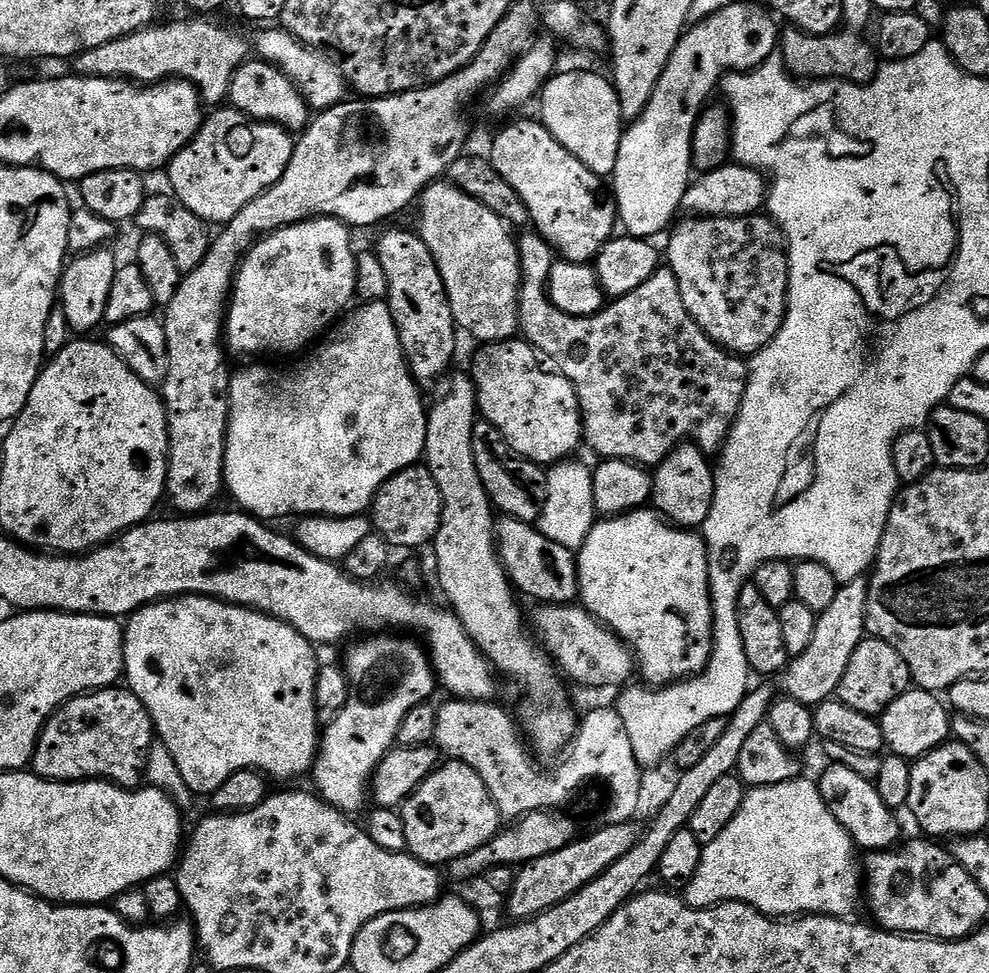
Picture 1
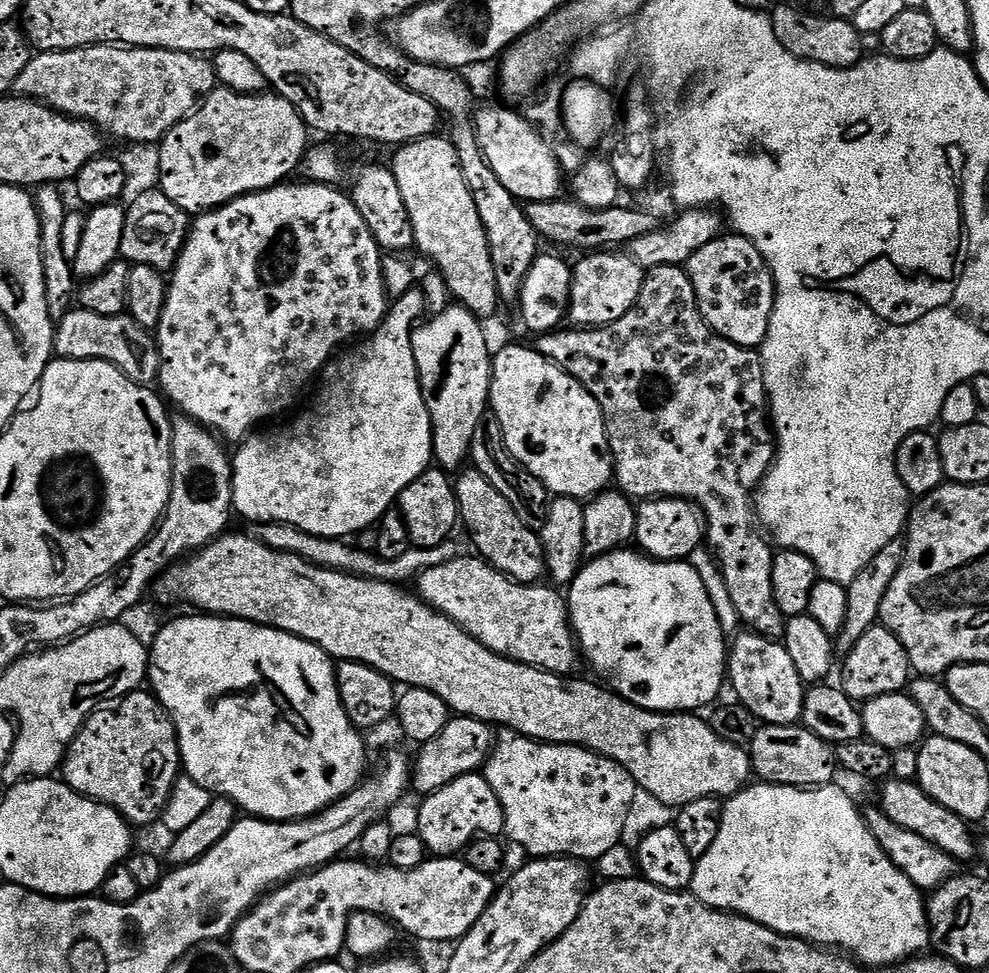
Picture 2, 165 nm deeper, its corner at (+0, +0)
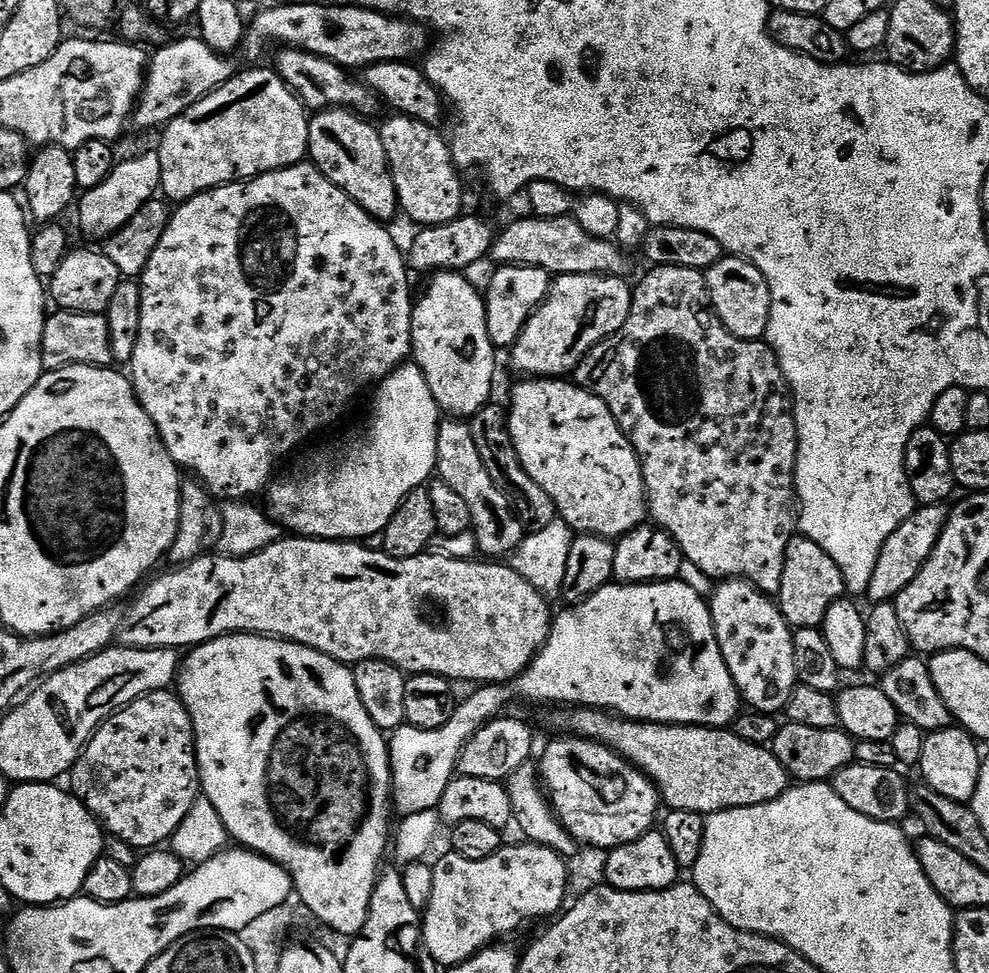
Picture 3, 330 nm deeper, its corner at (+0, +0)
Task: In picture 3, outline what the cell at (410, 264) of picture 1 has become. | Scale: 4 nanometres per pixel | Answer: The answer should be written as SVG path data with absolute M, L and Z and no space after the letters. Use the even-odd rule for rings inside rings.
M325 108L308 121L308 156L317 170L374 219L389 222L400 212L394 190L392 171L388 169L386 146L382 146L380 129L365 117L347 108Z

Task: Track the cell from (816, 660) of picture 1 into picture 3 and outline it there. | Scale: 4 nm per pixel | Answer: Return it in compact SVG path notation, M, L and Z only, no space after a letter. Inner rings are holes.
M947 503L917 507L912 516L906 518L906 522L902 522L902 526L898 526L898 530L890 534L890 538L886 538L878 554L878 566L874 566L874 574L870 578L870 586L866 593L867 599L870 598L869 601L872 604L886 604L895 601L896 596L902 590L906 590L910 582L914 582L914 578L930 558L942 534L944 524L948 521L949 511Z

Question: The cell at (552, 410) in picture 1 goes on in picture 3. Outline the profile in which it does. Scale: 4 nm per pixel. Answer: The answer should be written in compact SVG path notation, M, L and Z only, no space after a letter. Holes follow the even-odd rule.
M524 378L519 382L521 384L512 392L512 405L507 405L506 408L510 438L514 442L514 450L518 450L518 458L522 462L526 474L530 474L530 478L534 478L534 482L538 482L538 486L542 486L542 490L546 490L546 494L550 494L559 519L567 522L573 533L585 536L606 536L609 538L625 536L630 530L634 530L645 523L646 501L640 459L636 457L636 451L633 450L632 443L624 437L624 432L618 426L614 414L610 414L606 402L602 402L602 398L598 398L593 392L588 392L585 388L580 387L579 384L569 382L564 378Z

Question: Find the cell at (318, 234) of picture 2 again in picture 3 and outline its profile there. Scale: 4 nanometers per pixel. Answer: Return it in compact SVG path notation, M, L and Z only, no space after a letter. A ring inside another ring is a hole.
M301 162L289 168L279 168L261 176L253 176L251 180L235 184L223 184L220 188L212 188L208 192L200 192L194 198L183 201L177 208L180 209L177 212L175 209L169 215L166 234L162 234L162 239L158 242L157 248L154 249L154 254L150 254L150 262L146 262L146 270L138 278L138 283L142 290L142 324L138 329L138 346L134 350L134 358L130 365L132 388L136 392L136 397L142 406L142 410L146 410L146 414L150 414L150 422L154 422L154 426L158 430L158 434L162 438L170 458L176 463L177 468L199 480L213 497L219 498L219 496L224 496L223 499L225 501L244 502L249 499L247 496L256 496L260 491L261 495L273 483L274 477L277 475L277 473L275 474L276 467L279 466L280 460L286 459L299 444L306 443L311 436L316 436L319 432L326 431L331 424L338 423L351 410L352 403L359 398L360 391L363 388L375 389L381 380L384 380L397 366L405 363L412 356L414 292L412 296L412 288L408 285L410 269L406 263L406 256L402 248L396 245L395 238L384 229L387 227L381 221L374 219L366 210L362 210L362 206L358 206L358 202L354 202L341 188L334 186L334 182L330 182L330 178L323 176L317 170L316 165L311 162Z

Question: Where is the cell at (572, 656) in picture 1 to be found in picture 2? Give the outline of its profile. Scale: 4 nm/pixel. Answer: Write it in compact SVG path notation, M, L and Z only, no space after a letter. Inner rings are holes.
M467 554L421 572L418 584L418 595L425 604L449 616L492 652L556 676L571 677L575 673L578 645L568 619L568 601L556 593L559 591L555 587L520 584L479 558L471 560Z

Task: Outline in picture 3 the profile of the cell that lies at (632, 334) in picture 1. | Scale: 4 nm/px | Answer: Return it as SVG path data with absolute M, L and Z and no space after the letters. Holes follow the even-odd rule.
M652 266L652 267L649 267L649 268L648 268L648 269L647 269L647 270L648 270L648 271L649 271L649 272L648 272L648 273L646 273L646 274L645 274L645 276L644 276L644 277L642 277L642 278L641 278L641 280L640 280L640 281L638 281L638 282L637 282L637 281L635 281L635 284L634 284L634 287L633 287L633 290L632 290L632 305L631 305L631 306L630 306L630 314L629 314L629 315L628 315L628 317L627 317L627 318L626 318L626 322L625 322L625 323L624 323L624 325L623 325L623 326L622 326L622 330L618 330L618 331L617 331L617 332L615 332L615 333L614 333L614 334L613 334L613 336L611 336L611 337L610 337L610 338L606 338L606 339L605 339L605 340L604 340L604 341L603 341L603 342L602 342L602 343L601 343L601 344L599 344L599 345L598 345L598 346L594 346L594 350L593 350L593 351L592 351L592 352L591 352L591 353L590 353L590 355L589 355L589 356L587 356L587 358L585 358L585 360L584 360L584 361L582 361L582 363L581 363L581 364L580 364L580 365L579 365L579 366L577 366L577 368L576 368L576 371L575 371L575 373L574 373L574 380L575 380L575 383L577 383L577 384L579 384L579 385L580 385L580 387L582 387L582 388L585 388L585 389L586 389L586 390L587 390L587 391L588 391L588 392L593 392L593 393L594 393L594 395L595 395L595 396L597 396L597 397L598 397L598 398L602 398L602 402L606 402L606 406L607 406L607 407L608 407L608 409L609 409L609 410L610 410L610 414L614 414L614 418L615 418L615 419L616 419L616 421L617 421L617 422L618 422L618 426L619 426L619 427L620 427L620 429L622 429L622 430L623 430L623 432L624 432L624 437L626 437L626 439L627 439L627 440L628 440L628 441L629 441L629 442L631 442L631 443L632 443L632 448L633 448L633 450L634 450L634 451L636 451L636 457L637 457L637 458L638 458L638 459L640 459L640 469L641 469L641 470L642 470L642 478L643 478L643 479L644 479L644 498L645 498L645 501L646 501L646 512L647 512L647 515L648 515L648 516L649 516L649 517L650 517L650 520L651 520L651 523L652 523L652 524L653 524L653 525L655 525L655 527L657 527L657 528L661 528L661 529L662 529L662 530L663 530L663 532L668 532L668 533L669 533L669 534L671 534L671 536L672 536L672 537L673 537L673 538L674 538L674 542L675 542L675 543L676 543L676 547L677 547L677 548L679 548L679 550L680 550L680 552L681 552L681 553L682 553L682 554L683 554L683 555L684 555L684 558L685 558L685 559L686 559L686 560L689 560L689 561L690 561L690 562L694 562L694 566L698 566L698 570L699 570L699 571L700 571L700 573L701 573L701 574L703 574L703 575L704 575L704 576L709 576L709 577L710 577L710 579L712 579L712 581L714 581L714 582L719 582L719 581L721 581L721 580L745 580L745 581L746 581L746 582L750 582L750 583L751 583L751 584L752 584L752 585L754 585L754 587L755 587L755 588L757 588L757 589L758 589L758 591L760 591L760 592L764 592L764 593L765 593L765 594L766 594L766 595L767 595L767 596L770 596L770 597L773 597L773 598L776 598L776 597L779 597L779 595L780 595L780 587L781 587L781 586L782 586L782 562L786 562L786 546L790 546L790 542L791 542L791 541L792 541L792 537L793 537L793 536L795 536L795 535L797 535L797 532L798 532L798 501L797 501L797 499L796 499L796 485L795 485L795 483L794 483L794 481L795 481L795 478L796 478L796 414L795 414L795 411L794 411L794 401L793 401L793 398L792 398L792 389L791 389L791 388L789 388L789 386L788 386L788 383L787 383L787 382L786 382L786 378L785 378L785 377L784 377L784 375L783 375L783 374L782 374L782 366L781 366L781 365L780 365L780 360L779 360L779 358L778 358L778 357L776 357L776 355L775 355L775 354L774 354L774 350L773 350L773 349L772 349L772 348L771 348L771 346L769 346L769 345L768 345L768 343L766 343L766 342L765 342L765 341L764 341L764 340L740 340L740 339L739 339L739 338L738 338L738 337L737 337L737 336L735 336L735 335L734 335L734 334L730 334L730 330L726 330L726 326L722 326L722 325L721 325L721 324L720 324L720 321L719 321L719 320L717 320L717 319L716 319L716 317L715 317L715 315L713 315L713 313L712 313L712 312L711 312L711 311L710 311L710 308L709 308L709 304L710 304L710 301L709 301L709 299L708 299L708 281L707 281L707 279L706 279L706 276L705 276L705 273L703 273L703 272L699 272L699 271L698 271L698 270L686 270L686 269L685 269L685 268L683 268L683 267L682 267L682 266Z

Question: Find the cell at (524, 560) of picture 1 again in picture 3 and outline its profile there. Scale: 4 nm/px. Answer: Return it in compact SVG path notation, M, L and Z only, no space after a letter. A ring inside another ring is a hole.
M448 418L438 430L438 454L436 455L436 472L439 479L450 486L462 498L466 510L472 519L470 529L476 538L477 549L485 552L488 558L508 558L523 542L526 529L512 503L494 486L490 473L486 470L482 458L478 454L478 445L474 443L471 423L460 418Z

